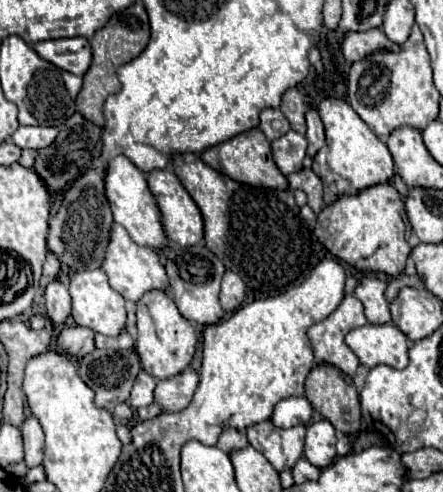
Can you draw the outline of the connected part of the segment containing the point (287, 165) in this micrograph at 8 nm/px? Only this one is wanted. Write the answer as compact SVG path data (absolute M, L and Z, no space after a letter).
M289 129L285 135L275 139L271 147L273 147L273 159L283 175L301 171L301 161L307 149L307 139L303 135Z

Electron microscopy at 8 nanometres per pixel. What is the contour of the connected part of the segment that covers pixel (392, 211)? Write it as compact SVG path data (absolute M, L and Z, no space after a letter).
M377 183L355 195L341 195L335 203L321 209L313 233L329 253L365 271L399 275L411 253L405 239L405 205L391 183Z

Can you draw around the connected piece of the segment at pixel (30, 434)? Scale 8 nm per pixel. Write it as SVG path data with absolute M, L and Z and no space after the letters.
M27 415L27 419L21 425L23 441L25 441L25 463L29 467L37 467L43 461L43 429L39 427L39 421L33 415Z

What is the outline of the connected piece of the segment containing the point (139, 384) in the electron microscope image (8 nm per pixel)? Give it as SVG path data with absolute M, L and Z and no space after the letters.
M141 371L135 379L135 385L133 385L133 391L131 391L131 397L129 397L129 405L133 409L141 409L141 407L147 407L153 403L153 389L155 389L155 379Z

